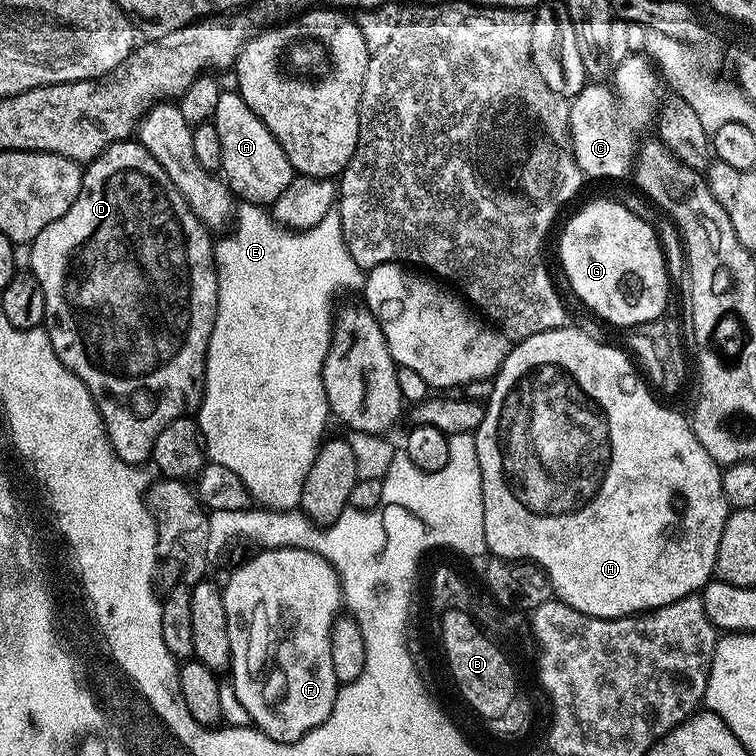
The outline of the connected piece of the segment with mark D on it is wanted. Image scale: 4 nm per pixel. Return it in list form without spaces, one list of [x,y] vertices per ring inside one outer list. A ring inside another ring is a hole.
[[[129,138],[116,141],[101,156],[96,157],[95,160],[91,161],[83,169],[80,177],[80,193],[74,202],[74,206],[70,206],[70,210],[66,210],[66,214],[62,214],[62,218],[54,221],[50,226],[46,226],[46,230],[42,230],[42,234],[38,234],[38,238],[33,240],[30,245],[30,251],[32,251],[32,265],[30,265],[30,268],[38,278],[38,282],[42,286],[42,294],[46,298],[46,314],[44,315],[42,327],[48,333],[54,354],[58,354],[61,362],[84,383],[85,389],[91,392],[93,405],[100,409],[100,416],[104,419],[104,430],[108,433],[108,441],[111,442],[117,454],[123,456],[124,460],[133,466],[143,465],[145,463],[143,460],[147,461],[149,459],[150,450],[156,441],[156,433],[162,431],[164,425],[174,422],[189,410],[195,409],[198,402],[204,399],[204,367],[206,366],[206,358],[208,357],[206,345],[210,342],[210,333],[212,333],[212,322],[214,319],[214,296],[218,292],[218,282],[214,278],[214,244],[211,239],[209,241],[204,240],[204,235],[206,235],[204,225],[197,221],[195,214],[189,210],[188,203],[180,198],[178,190],[174,186],[174,182],[170,182],[166,170],[162,170],[162,166],[158,166],[155,158],[141,144],[135,139]]]

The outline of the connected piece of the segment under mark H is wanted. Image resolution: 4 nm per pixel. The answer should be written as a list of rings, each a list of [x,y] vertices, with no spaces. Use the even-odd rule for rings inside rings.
[[[575,326],[546,330],[513,343],[506,359],[500,361],[500,371],[491,381],[492,393],[486,399],[484,417],[474,433],[482,478],[484,543],[487,551],[492,551],[491,555],[501,560],[527,560],[537,564],[548,575],[552,591],[559,599],[582,614],[607,620],[651,612],[653,608],[678,602],[678,598],[699,593],[713,579],[718,542],[722,542],[722,526],[726,526],[730,511],[722,494],[721,465],[710,458],[706,450],[702,450],[702,442],[693,436],[685,417],[683,420],[674,409],[659,404],[652,397],[653,389],[642,379],[633,357],[621,348],[603,344]]]

